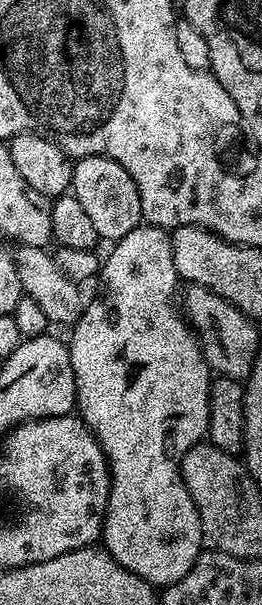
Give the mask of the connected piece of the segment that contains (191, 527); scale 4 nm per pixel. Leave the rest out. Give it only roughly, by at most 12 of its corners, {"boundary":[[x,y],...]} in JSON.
{"boundary":[[171,233],[100,264],[68,336],[110,463],[101,543],[163,588],[204,548],[182,456],[212,369]]}

